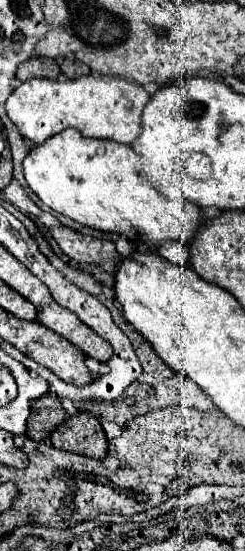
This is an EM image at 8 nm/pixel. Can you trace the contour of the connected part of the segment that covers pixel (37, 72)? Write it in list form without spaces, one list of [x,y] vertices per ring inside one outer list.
[[[47,56],[31,58],[31,60],[23,62],[17,68],[17,78],[21,82],[31,80],[31,78],[51,78],[51,80],[57,80],[59,74],[61,74],[61,70],[59,70],[57,62],[53,58],[47,58]]]

